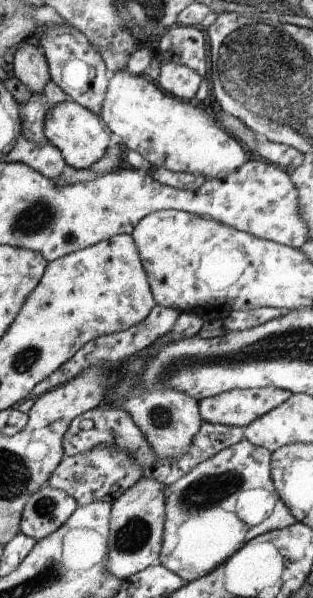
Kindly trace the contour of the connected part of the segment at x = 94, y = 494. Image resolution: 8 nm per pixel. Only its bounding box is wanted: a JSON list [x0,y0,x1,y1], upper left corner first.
[48,443,143,506]

